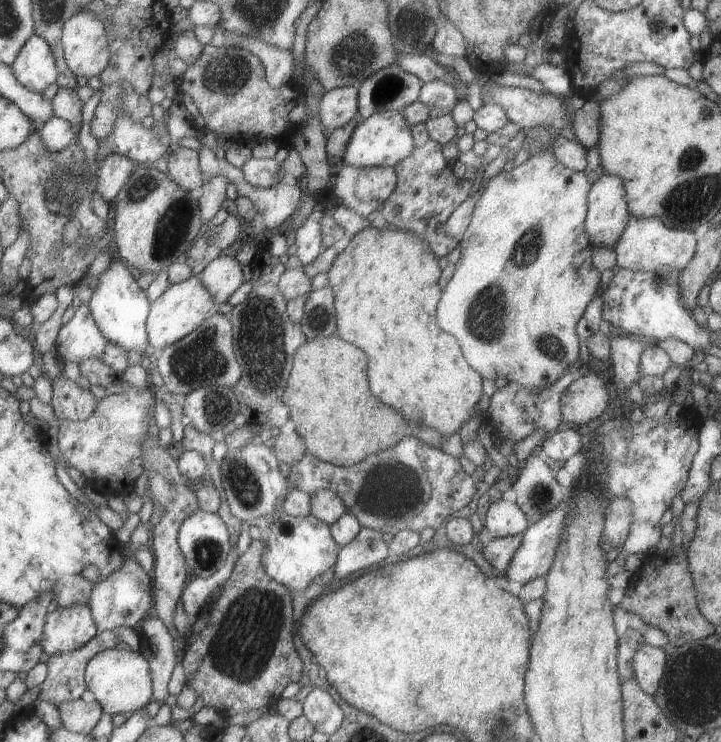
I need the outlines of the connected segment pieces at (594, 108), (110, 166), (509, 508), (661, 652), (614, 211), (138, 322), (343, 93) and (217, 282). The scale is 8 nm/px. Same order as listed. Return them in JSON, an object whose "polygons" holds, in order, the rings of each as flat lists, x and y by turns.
{"polygons":[[[590,100,575,110,571,127,574,130,578,142,586,149,591,149,598,144,600,140,600,110,598,110,598,101]],[[122,153,108,155,98,171,98,190,108,204,117,200,139,164]],[[500,499,489,506,485,528,493,538,523,534,528,524,516,501]],[[648,643,636,649,632,660,633,676,646,694,653,697,657,693,664,678,668,654,662,647,655,647]],[[604,173,598,182,591,184,585,229,593,248,614,250,630,215,622,178]],[[116,248,110,266,99,277,100,282,90,302,92,314,112,342,124,346,128,352,136,350,143,354,151,345,149,318,153,302,150,300,149,291,138,284,138,273,119,254,119,251]],[[357,86,340,87,327,92,319,106,324,129,338,130,361,115,361,91]],[[224,255,214,260,202,274,199,274,218,305,228,302,228,298,234,296,246,282,244,265,236,255]]]}

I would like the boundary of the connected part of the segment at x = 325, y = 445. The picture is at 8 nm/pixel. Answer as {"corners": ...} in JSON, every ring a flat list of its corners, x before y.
{"corners":[[344,338,309,340,298,350,296,368,288,382,285,401,290,407,293,420,298,424,298,431,306,439,309,452,318,458,325,459,326,462,342,467,360,464,370,455,400,444,402,438,406,436,406,428,408,428,406,418,398,410,382,404,370,390,370,358,368,358,368,354,362,348,346,342]]}

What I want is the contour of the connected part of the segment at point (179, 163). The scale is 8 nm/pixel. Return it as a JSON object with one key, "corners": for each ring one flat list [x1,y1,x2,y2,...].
{"corners":[[189,147,172,152,168,160,169,175,186,190,204,187,204,172,200,168,200,152]]}

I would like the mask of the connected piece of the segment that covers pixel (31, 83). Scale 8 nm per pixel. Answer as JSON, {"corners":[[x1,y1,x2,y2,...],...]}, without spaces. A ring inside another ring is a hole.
{"corners":[[40,35,34,36,26,44,13,67,18,80,26,88,40,94,43,94,48,86,59,82,60,72,53,46]]}

